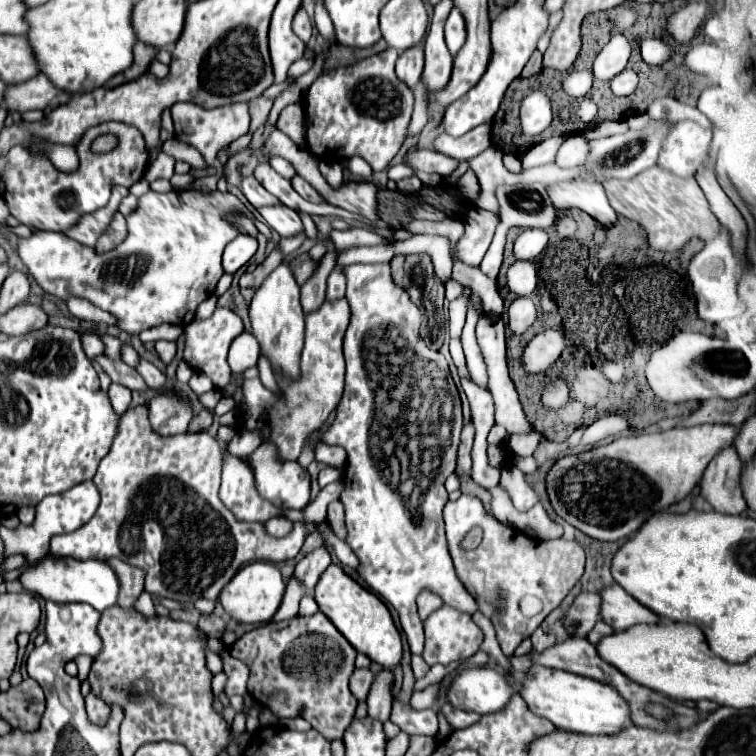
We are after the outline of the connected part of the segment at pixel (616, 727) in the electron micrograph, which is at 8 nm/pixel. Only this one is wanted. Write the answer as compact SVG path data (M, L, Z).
M531 666L527 672L521 696L525 698L527 706L541 714L543 718L551 720L559 730L577 732L577 734L619 734L631 726L631 710L625 698L613 688L603 682L577 676L563 670L547 670L543 666Z

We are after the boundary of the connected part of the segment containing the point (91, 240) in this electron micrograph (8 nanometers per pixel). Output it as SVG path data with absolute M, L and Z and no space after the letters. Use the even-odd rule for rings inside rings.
M117 186L117 188L113 190L111 202L109 202L103 210L97 210L95 214L83 216L81 222L79 222L79 226L75 226L75 230L67 230L65 234L67 234L69 238L73 238L73 240L77 240L77 242L81 242L81 244L85 244L85 246L89 246L89 248L95 248L95 246L97 246L97 240L99 240L99 238L105 234L105 230L109 228L113 216L115 216L117 210L119 210L121 200L123 200L127 194L129 194L127 188Z

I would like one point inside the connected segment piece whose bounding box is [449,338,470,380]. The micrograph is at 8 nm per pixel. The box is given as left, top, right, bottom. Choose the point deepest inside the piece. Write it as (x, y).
(455, 346)

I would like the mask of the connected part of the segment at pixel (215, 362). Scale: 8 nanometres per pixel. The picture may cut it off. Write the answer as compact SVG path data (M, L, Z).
M215 308L215 312L213 312L211 318L205 318L205 320L199 320L199 318L197 318L197 320L193 320L191 324L185 326L185 350L183 350L183 360L185 360L191 368L207 374L207 376L213 380L215 388L221 390L221 388L225 388L225 386L229 384L229 380L231 380L231 368L229 368L229 364L227 364L227 350L229 350L231 340L233 340L239 332L243 332L243 322L241 322L241 318L239 318L235 312L229 310L229 308Z

